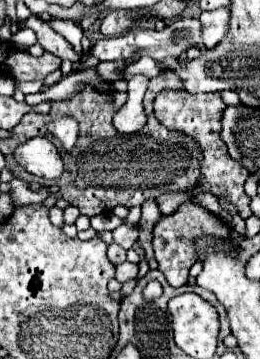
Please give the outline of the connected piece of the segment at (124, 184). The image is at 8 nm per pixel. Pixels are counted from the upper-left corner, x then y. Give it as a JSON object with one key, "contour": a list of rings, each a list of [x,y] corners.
{"contour":[[[162,72],[150,80],[144,96],[148,122],[132,136],[124,136],[112,126],[112,116],[126,102],[124,92],[98,92],[88,86],[72,100],[52,102],[50,112],[54,118],[66,114],[76,118],[80,126],[78,144],[64,156],[64,172],[54,182],[60,186],[62,198],[76,206],[84,216],[106,214],[118,204],[126,208],[142,206],[144,200],[158,198],[164,192],[186,192],[194,188],[200,174],[198,166],[202,164],[202,150],[186,134],[168,130],[156,120],[152,100],[162,88],[182,88],[182,80],[174,72]]]}

